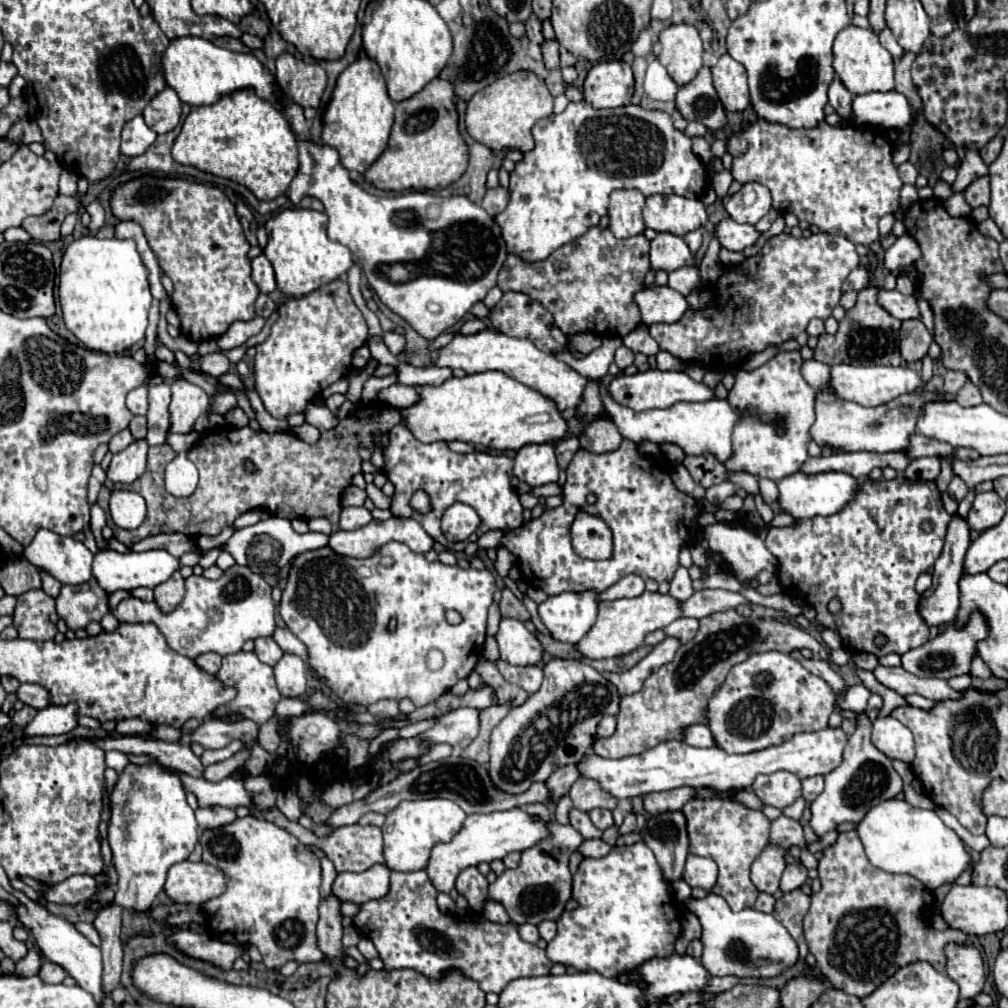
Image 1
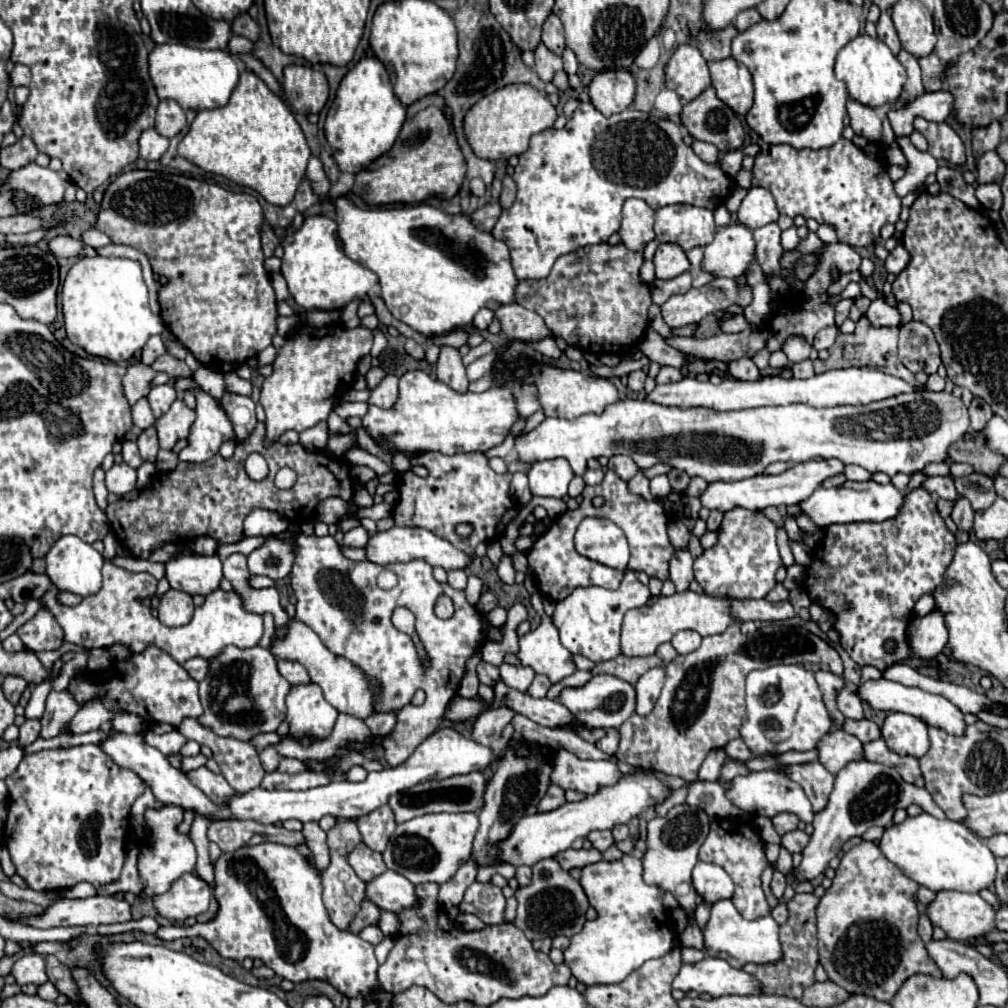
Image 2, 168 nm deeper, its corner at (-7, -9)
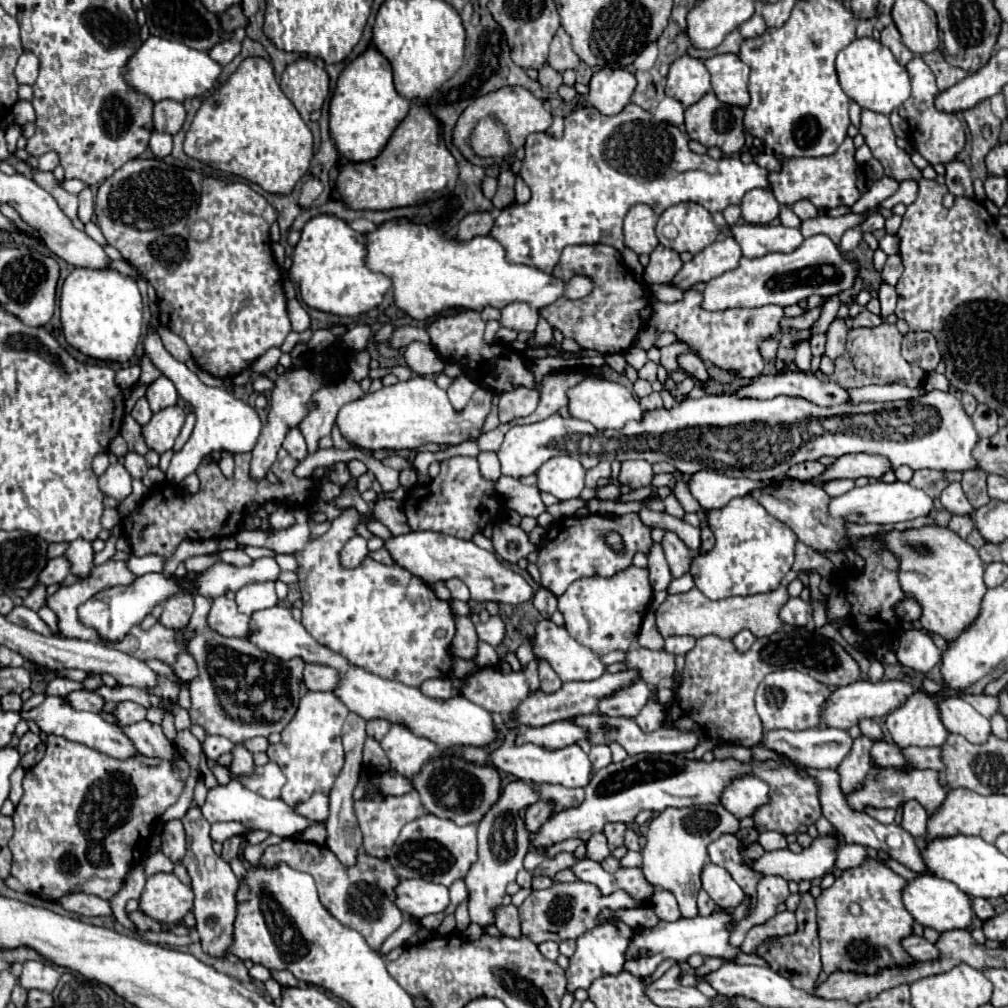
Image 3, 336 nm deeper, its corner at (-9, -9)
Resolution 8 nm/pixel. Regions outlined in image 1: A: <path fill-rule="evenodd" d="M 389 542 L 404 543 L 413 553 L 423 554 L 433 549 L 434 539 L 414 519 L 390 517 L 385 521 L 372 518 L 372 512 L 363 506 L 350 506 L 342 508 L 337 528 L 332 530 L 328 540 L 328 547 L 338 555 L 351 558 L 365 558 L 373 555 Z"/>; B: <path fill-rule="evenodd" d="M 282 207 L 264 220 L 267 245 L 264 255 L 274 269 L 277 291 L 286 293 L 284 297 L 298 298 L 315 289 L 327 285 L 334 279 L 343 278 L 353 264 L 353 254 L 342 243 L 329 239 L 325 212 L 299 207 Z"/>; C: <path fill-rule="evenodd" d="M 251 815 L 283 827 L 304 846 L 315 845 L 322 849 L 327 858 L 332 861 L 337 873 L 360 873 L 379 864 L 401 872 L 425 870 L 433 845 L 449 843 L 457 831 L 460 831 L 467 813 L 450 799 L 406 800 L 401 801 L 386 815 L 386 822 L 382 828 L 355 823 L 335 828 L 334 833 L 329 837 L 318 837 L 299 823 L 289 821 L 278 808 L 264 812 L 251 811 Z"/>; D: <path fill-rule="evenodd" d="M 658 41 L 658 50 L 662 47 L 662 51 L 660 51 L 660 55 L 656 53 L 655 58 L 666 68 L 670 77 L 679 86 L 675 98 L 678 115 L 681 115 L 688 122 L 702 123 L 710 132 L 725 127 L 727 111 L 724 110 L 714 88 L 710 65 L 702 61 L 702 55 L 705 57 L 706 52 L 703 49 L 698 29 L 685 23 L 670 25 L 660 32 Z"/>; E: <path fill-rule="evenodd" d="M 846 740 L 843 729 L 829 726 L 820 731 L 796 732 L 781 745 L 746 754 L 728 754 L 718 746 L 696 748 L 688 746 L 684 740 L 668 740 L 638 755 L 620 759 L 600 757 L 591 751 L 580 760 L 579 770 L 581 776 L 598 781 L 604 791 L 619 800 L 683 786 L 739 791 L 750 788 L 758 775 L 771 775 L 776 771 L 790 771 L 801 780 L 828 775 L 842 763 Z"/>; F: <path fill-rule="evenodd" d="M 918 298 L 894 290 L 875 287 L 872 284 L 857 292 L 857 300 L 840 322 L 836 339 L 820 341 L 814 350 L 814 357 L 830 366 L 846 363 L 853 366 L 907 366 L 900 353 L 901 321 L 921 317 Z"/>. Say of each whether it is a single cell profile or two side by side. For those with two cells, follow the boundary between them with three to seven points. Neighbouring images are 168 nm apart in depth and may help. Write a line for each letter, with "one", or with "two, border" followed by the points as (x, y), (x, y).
A: two, border (373, 520), (349, 530), (337, 528)
B: one
C: two, border (382, 828), (383, 859), (385, 864)
D: two, border (704, 63), (690, 80), (679, 86)
E: one
F: two, border (881, 288), (878, 291), (878, 301), (900, 322)

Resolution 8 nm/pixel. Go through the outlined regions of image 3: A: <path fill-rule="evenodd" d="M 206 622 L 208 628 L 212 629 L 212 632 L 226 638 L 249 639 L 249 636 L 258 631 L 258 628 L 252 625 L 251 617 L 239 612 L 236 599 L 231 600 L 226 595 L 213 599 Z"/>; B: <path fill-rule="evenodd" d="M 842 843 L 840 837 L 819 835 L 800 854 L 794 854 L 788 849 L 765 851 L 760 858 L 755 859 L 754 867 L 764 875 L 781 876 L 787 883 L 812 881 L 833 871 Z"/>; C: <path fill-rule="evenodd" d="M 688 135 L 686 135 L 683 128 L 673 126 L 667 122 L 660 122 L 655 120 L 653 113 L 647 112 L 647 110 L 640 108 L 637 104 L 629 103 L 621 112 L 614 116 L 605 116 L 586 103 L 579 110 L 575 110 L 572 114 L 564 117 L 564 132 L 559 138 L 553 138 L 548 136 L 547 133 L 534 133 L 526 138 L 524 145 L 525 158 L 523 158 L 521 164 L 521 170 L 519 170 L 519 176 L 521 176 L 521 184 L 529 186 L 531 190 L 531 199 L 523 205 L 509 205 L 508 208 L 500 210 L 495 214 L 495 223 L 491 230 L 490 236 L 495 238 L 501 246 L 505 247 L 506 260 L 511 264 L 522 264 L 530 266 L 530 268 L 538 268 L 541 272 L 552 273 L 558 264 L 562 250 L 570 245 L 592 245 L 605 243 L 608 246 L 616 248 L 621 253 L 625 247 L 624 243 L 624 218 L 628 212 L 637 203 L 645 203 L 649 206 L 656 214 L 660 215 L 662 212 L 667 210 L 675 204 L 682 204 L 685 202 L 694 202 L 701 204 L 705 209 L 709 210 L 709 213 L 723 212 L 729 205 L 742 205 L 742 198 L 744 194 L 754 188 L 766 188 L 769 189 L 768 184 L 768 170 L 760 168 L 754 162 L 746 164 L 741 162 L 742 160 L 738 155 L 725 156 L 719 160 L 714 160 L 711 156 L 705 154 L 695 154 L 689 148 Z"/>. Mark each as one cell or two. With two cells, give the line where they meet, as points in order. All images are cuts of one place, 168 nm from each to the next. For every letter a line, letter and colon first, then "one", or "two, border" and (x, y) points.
A: one
B: one
C: one

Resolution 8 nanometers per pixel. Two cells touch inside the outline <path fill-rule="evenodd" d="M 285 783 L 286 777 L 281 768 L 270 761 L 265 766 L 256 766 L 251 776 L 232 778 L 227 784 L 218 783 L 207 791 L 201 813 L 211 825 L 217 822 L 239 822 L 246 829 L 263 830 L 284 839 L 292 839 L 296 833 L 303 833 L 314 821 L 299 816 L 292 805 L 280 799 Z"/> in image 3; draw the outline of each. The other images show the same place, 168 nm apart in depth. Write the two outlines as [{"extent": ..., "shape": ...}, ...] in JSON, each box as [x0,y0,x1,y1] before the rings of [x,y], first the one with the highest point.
[{"extent":[237,761,286,799],"shape":[[[271,761],[265,766],[256,766],[253,775],[237,779],[245,788],[267,799],[280,799],[281,789],[286,783],[286,777],[281,768]]]},{"extent":[201,778,314,839],"shape":[[[237,778],[230,779],[227,784],[218,783],[207,791],[201,813],[211,825],[217,822],[239,822],[246,826],[246,829],[267,831],[284,839],[292,839],[296,833],[303,833],[314,823],[296,814],[292,805],[285,804],[281,799],[267,799],[256,792],[251,792]]]}]

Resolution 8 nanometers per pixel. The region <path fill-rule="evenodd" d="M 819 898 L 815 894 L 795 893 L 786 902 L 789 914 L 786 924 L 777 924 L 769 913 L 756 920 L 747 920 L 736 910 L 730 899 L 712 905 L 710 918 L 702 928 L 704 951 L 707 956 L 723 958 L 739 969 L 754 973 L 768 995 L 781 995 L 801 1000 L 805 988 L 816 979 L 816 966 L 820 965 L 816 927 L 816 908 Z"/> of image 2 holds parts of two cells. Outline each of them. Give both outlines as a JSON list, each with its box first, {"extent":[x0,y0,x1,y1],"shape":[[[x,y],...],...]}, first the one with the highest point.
[{"extent":[743,893,820,1000],"shape":[[[795,893],[793,898],[786,902],[789,914],[787,923],[780,925],[779,942],[782,952],[780,960],[767,964],[751,962],[743,966],[747,972],[754,973],[754,976],[758,977],[765,994],[789,996],[801,1000],[805,988],[815,983],[816,966],[820,965],[816,927],[817,905],[819,898],[815,894]]]},{"extent":[702,899,781,969],"shape":[[[730,899],[719,900],[712,905],[710,918],[702,928],[704,951],[707,956],[723,958],[735,968],[743,969],[748,963],[767,964],[779,961],[781,943],[779,942],[780,924],[769,913],[756,920],[747,920],[736,910]]]}]

